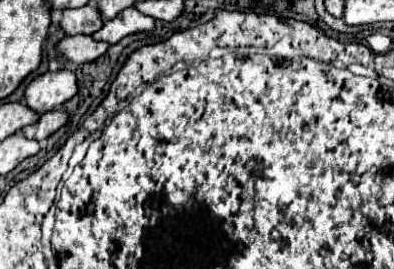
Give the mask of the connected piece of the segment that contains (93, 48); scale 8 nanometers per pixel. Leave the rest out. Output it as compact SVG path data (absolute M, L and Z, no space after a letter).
M82 34L80 36L66 36L58 42L58 52L64 54L74 64L94 62L108 48L110 48L110 44L96 42L92 36L82 36Z

